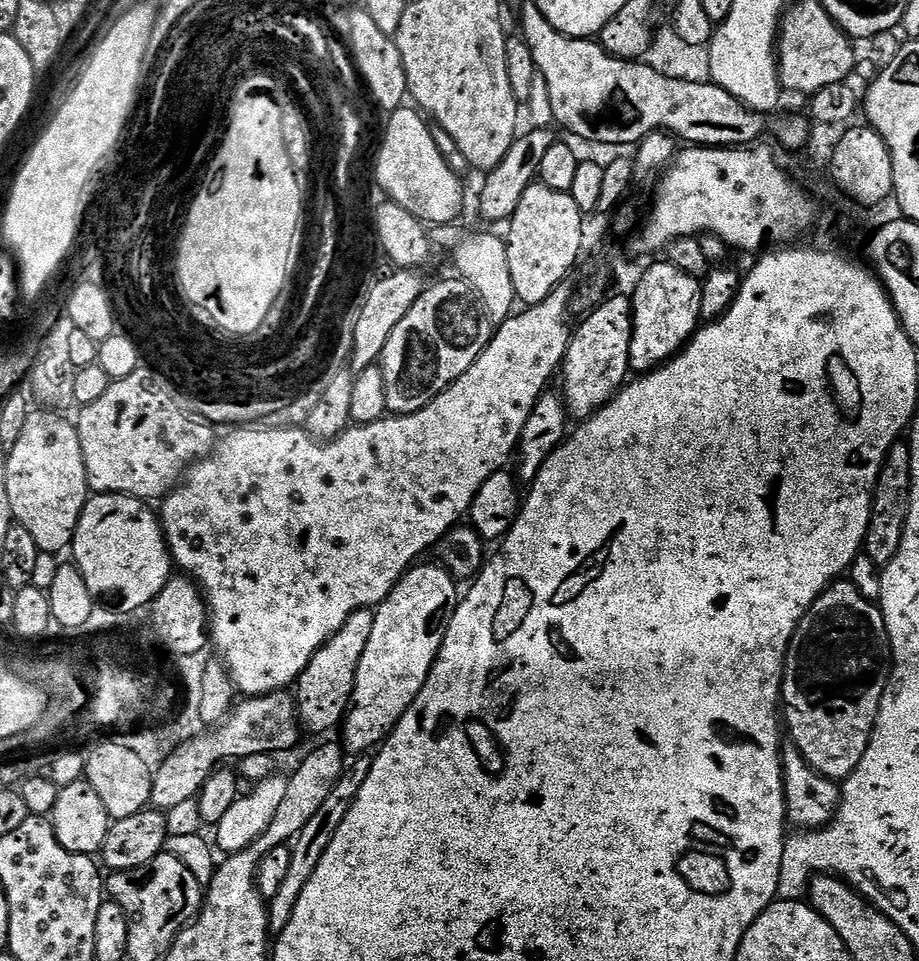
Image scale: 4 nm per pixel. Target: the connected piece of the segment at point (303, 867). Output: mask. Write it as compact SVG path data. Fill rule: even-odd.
M366 754L355 757L353 766L345 769L343 775L340 776L339 782L336 783L334 790L330 792L329 798L323 802L321 809L317 811L291 845L292 854L289 873L286 874L285 884L281 885L278 890L277 897L268 902L268 926L269 931L279 934L286 928L287 922L294 912L294 906L297 905L298 898L301 897L302 890L306 888L306 884L310 882L310 877L317 870L322 855L326 852L326 847L330 846L333 841L334 834L338 832L338 827L349 813L350 806L356 801L358 790L361 789L362 783L366 782L369 777L369 771L372 768L373 759Z

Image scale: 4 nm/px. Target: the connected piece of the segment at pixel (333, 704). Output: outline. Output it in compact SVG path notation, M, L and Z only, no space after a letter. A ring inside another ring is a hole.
M363 608L350 618L327 642L310 658L306 670L294 685L296 709L300 711L300 723L312 732L328 732L331 728L341 727L348 703L352 700L354 682L358 678L358 664L362 662L362 654L366 651L366 642L370 642L370 634L374 630L375 611Z

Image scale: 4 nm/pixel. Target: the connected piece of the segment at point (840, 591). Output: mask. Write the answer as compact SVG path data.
M851 579L828 585L810 606L784 660L782 720L804 761L827 780L843 782L872 741L882 694L892 673L892 639L879 603L862 598Z

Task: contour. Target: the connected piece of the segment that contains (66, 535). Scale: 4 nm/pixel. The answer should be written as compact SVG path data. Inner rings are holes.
M56 410L29 412L18 442L7 449L6 498L10 498L12 519L30 530L41 552L53 554L71 549L80 515L90 499L82 442L78 442L75 423L64 416Z

